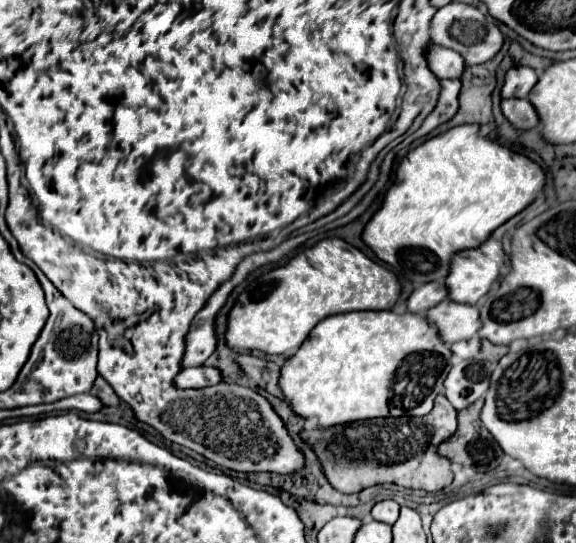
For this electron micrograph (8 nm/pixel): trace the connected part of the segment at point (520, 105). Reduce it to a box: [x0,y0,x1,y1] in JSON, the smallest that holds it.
[501,98,539,130]

